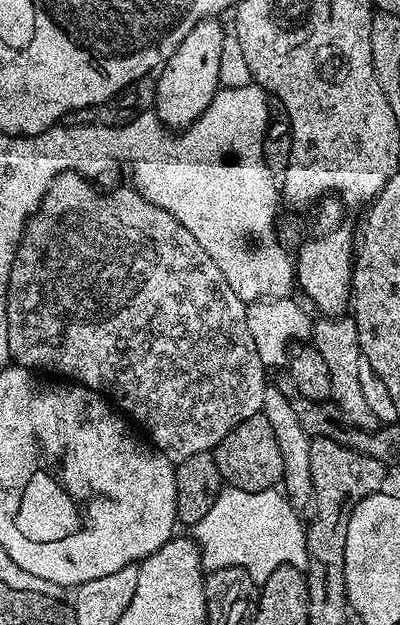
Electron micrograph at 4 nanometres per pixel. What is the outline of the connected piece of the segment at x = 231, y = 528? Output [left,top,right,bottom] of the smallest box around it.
[191,487,309,583]

